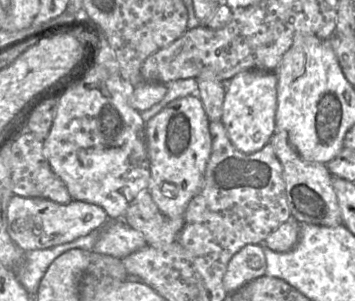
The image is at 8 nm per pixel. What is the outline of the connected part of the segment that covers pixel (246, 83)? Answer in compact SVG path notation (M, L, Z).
M247 70L227 82L221 122L233 147L245 154L259 151L275 131L276 111L275 71Z

